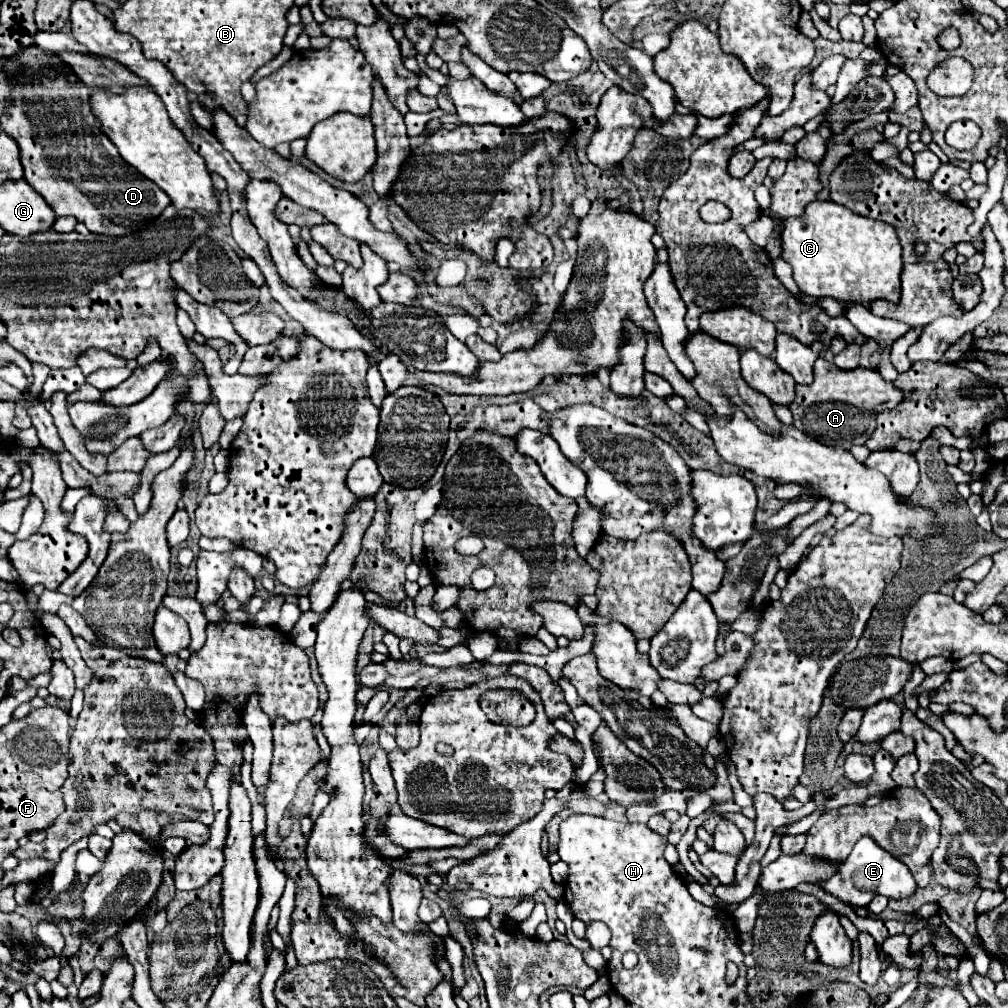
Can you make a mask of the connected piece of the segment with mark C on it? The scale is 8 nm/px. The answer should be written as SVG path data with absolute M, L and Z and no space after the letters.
M812 201L806 205L800 217L788 217L782 229L784 253L782 257L792 265L794 281L800 291L814 297L832 297L840 303L864 303L870 305L876 299L896 303L900 299L900 273L902 273L902 245L896 229L872 217L860 217L850 209L832 201Z

